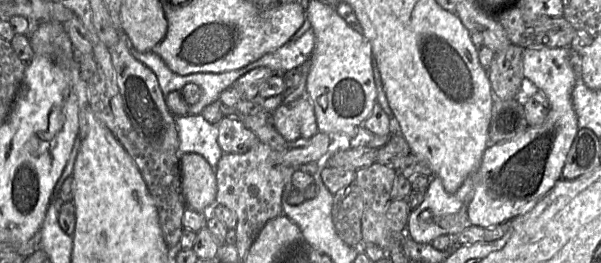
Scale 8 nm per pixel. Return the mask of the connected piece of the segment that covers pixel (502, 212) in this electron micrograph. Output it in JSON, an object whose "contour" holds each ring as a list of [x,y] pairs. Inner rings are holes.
{"contour":[[[532,46],[523,52],[524,78],[542,91],[549,100],[550,112],[537,127],[528,126],[519,137],[489,145],[478,169],[455,193],[448,193],[438,177],[432,177],[423,202],[412,209],[406,226],[409,236],[418,243],[431,243],[440,235],[460,233],[469,226],[494,227],[525,214],[534,208],[562,178],[562,170],[579,131],[572,93],[576,73],[571,63],[570,47]],[[418,208],[427,208],[417,217]]]}

